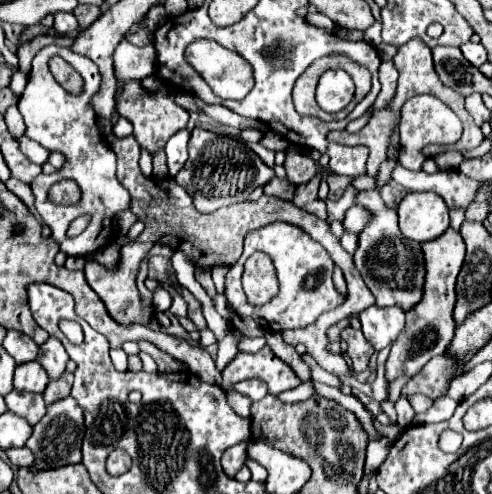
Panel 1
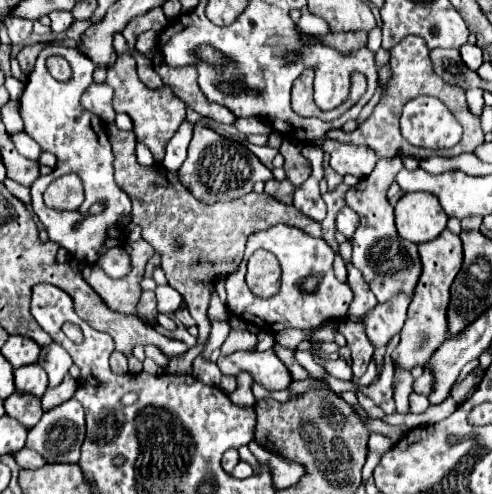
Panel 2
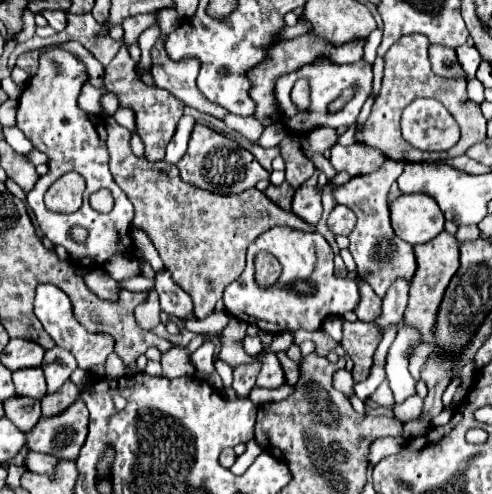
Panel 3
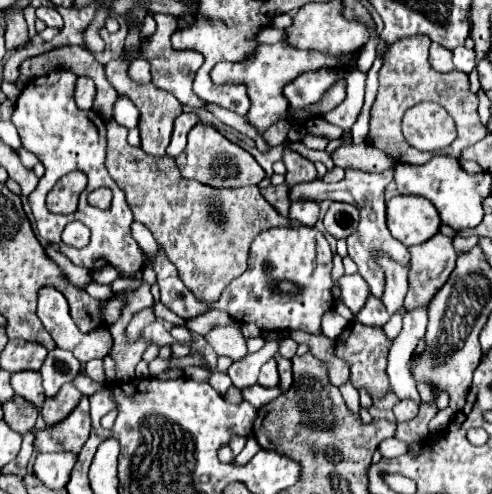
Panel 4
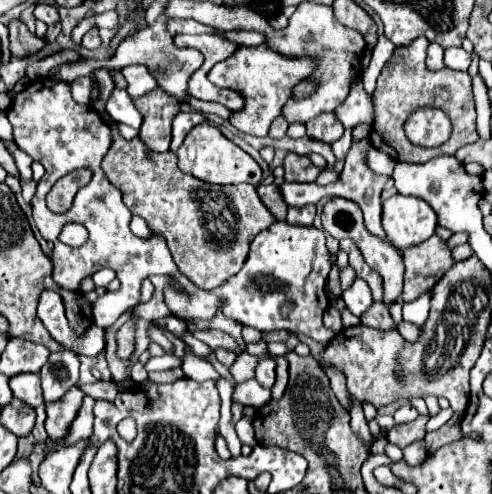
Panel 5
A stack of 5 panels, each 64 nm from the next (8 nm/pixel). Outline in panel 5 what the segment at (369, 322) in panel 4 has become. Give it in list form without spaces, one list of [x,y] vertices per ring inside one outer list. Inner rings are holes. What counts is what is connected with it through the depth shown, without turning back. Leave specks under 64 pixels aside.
[[[374,302],[370,306],[370,310],[366,310],[360,316],[360,320],[362,320],[364,326],[376,328],[376,330],[390,330],[390,328],[394,328],[394,320],[392,320],[388,308],[382,302]]]

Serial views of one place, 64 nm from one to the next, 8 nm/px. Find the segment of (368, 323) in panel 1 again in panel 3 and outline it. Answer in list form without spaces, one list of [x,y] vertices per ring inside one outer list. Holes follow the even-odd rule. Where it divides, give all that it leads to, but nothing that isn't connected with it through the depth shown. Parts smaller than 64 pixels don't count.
[[[396,278],[382,298],[382,316],[376,320],[378,328],[384,330],[388,324],[400,324],[404,316],[404,308],[408,302],[408,282],[404,278]]]

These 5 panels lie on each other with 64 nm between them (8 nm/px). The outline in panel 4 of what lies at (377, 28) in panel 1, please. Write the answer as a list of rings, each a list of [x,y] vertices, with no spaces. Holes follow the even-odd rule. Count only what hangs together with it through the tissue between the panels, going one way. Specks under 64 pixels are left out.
[[[378,34],[373,37],[370,37],[368,42],[359,52],[356,65],[364,73],[366,73],[371,68],[376,58],[376,47],[380,41],[379,39],[380,37]]]

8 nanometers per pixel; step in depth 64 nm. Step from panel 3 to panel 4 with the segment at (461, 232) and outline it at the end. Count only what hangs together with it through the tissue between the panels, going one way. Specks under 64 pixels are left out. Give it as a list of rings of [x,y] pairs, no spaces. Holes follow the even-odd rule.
[[[470,236],[470,238],[454,238],[454,250],[458,252],[458,254],[464,254],[464,252],[468,252],[468,250],[472,250],[476,246],[476,236]]]

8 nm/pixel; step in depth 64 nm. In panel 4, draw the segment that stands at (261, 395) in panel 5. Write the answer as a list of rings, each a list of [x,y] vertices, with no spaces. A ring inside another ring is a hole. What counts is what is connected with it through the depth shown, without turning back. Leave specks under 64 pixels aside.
[[[254,384],[254,386],[244,388],[244,390],[240,390],[240,392],[242,392],[242,398],[244,398],[246,402],[250,402],[252,406],[256,406],[256,408],[272,402],[272,400],[280,394],[278,388],[264,388],[264,386],[260,386],[260,384]]]

